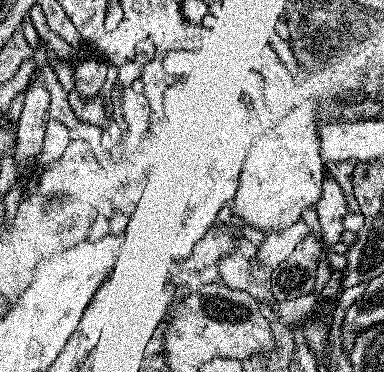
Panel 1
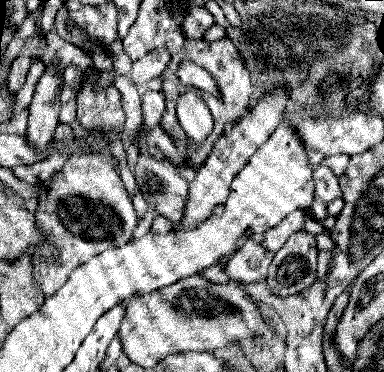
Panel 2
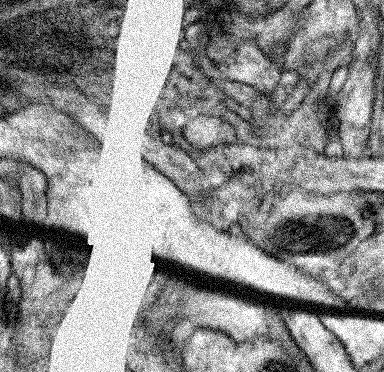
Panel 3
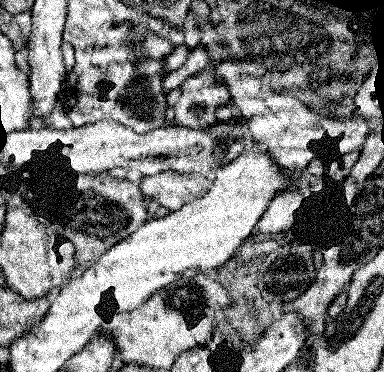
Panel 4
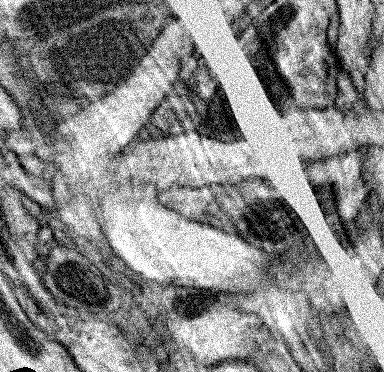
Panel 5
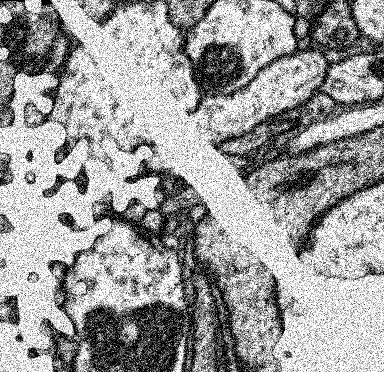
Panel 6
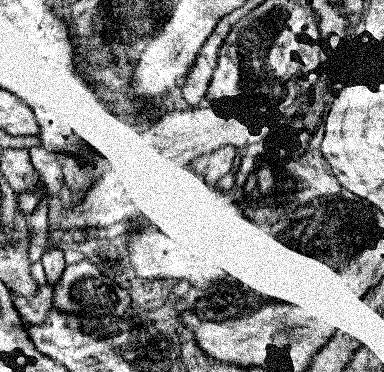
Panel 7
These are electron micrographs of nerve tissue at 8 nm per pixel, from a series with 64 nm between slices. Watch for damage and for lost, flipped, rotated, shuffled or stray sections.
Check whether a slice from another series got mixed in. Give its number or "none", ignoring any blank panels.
6

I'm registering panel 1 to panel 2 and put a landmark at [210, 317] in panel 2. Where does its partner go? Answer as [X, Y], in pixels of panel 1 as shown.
[226, 324]

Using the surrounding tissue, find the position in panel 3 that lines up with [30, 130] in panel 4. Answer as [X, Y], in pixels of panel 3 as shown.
[365, 157]

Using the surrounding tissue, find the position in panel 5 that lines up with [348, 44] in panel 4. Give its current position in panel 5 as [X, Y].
[27, 62]

